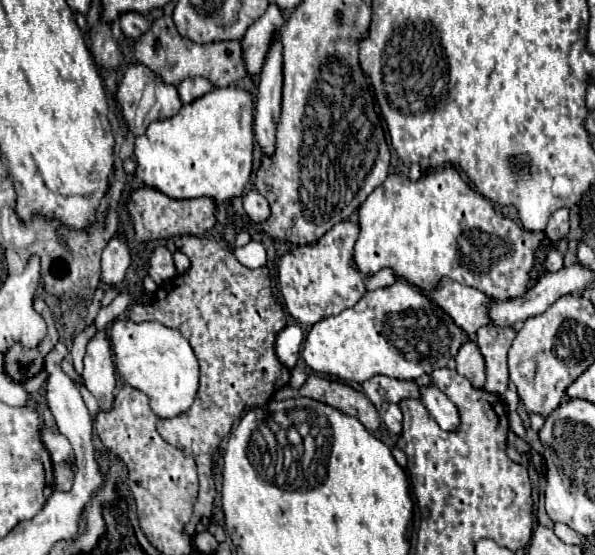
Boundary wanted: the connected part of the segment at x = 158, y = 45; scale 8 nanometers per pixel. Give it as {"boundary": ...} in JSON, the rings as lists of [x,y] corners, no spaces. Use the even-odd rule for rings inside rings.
{"boundary":[[[162,16],[154,20],[150,30],[136,42],[136,60],[146,64],[150,70],[160,74],[164,82],[168,84],[180,84],[184,78],[202,76],[210,80],[216,88],[234,86],[238,80],[242,80],[248,72],[244,66],[244,54],[240,40],[230,42],[214,42],[214,44],[196,44],[192,40],[186,40],[178,34],[172,18]]]}

